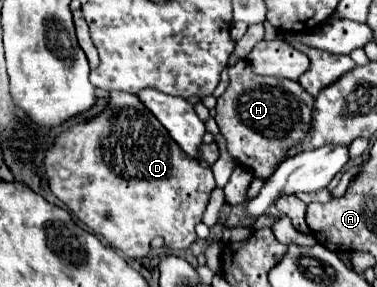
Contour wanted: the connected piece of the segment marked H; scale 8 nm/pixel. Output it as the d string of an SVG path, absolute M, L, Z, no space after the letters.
M237 59L229 67L229 87L217 99L215 121L225 137L229 155L257 177L271 177L287 153L309 133L313 97L297 81L261 77L251 71L247 59Z

